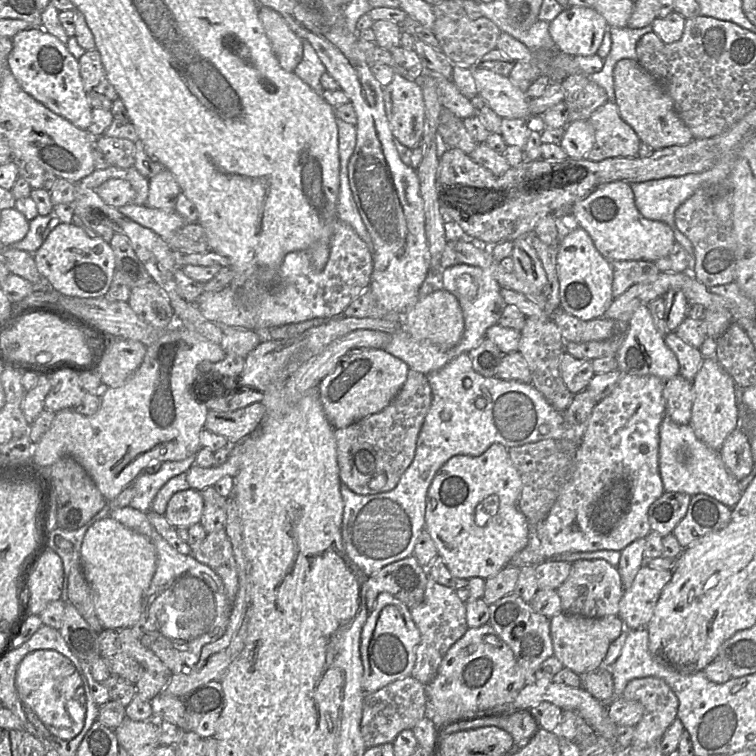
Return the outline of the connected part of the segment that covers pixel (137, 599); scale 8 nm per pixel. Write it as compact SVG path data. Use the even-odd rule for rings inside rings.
M110 516L96 518L83 538L80 561L102 627L124 629L137 625L142 613L144 593L156 570L157 555L151 542Z

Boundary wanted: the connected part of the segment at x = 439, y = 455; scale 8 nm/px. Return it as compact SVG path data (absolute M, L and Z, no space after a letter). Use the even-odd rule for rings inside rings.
M462 353L444 367L429 373L427 379L432 390L432 403L418 436L415 456L401 476L396 487L388 492L361 495L341 483L344 502L342 539L349 558L364 575L371 576L384 566L413 555L413 550L425 525L426 496L432 480L439 469L456 455L480 456L492 444L502 444L510 449L547 439L566 435L563 413L557 411L532 383L506 381L485 377L476 372L468 353ZM464 380L471 380L471 387L464 386Z

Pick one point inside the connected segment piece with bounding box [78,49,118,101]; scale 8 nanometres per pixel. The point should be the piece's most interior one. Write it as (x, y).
(91, 70)

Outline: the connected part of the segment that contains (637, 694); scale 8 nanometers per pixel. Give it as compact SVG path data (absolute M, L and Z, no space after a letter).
M650 676L635 678L628 682L622 693L622 697L627 700L637 701L644 707L643 718L635 726L632 746L646 748L659 744L666 730L677 718L679 700L672 689L660 678Z

